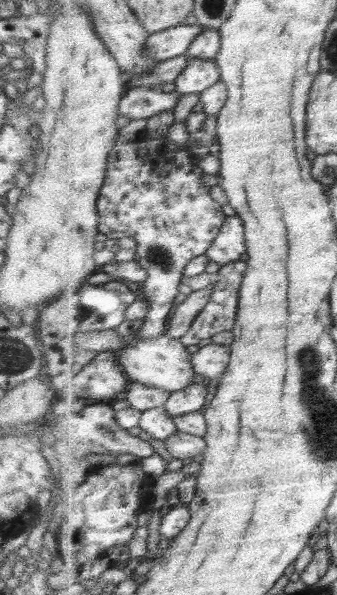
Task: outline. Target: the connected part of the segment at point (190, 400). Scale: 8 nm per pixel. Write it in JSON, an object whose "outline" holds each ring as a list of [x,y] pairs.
{"outline":[[[201,382],[171,393],[165,407],[174,416],[182,416],[202,410],[208,405],[208,388]]]}

